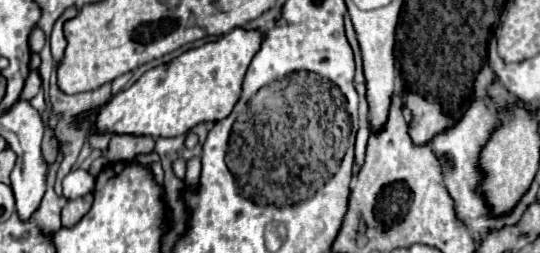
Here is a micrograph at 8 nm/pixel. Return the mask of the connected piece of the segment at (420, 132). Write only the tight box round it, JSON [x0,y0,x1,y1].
[406,94,456,144]

